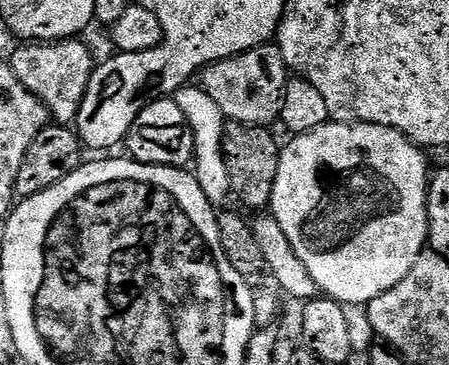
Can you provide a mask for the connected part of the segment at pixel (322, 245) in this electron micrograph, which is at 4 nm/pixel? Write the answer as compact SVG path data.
M333 121L320 125L303 135L295 135L289 140L291 143L281 148L282 156L280 165L276 173L276 185L270 198L269 210L274 216L274 220L284 229L284 237L296 249L296 257L304 261L304 269L312 273L312 281L316 281L319 292L323 296L336 300L343 305L350 303L359 303L365 305L370 303L380 293L388 293L392 285L400 285L404 277L408 277L408 269L416 265L416 257L427 250L428 236L430 233L430 222L428 221L428 192L430 192L430 177L432 167L426 164L427 152L419 147L417 143L412 142L407 135L391 127L381 127L375 123L335 123Z

